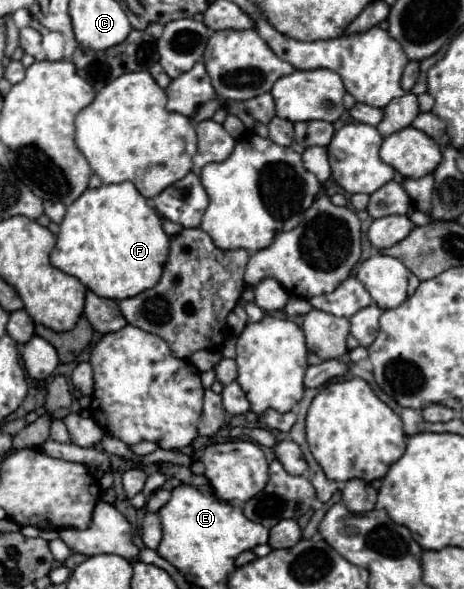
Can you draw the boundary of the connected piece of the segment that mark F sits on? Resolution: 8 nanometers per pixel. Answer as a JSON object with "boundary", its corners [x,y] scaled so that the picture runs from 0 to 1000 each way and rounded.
{"boundary":[[[282,307],[252,314],[218,314],[213,321],[188,321],[162,345],[144,351],[131,379],[123,416],[110,426],[110,450],[127,460],[166,470],[192,494],[231,508],[274,508],[325,491],[343,474],[364,430],[364,402],[347,385],[343,362],[317,345]]]}

